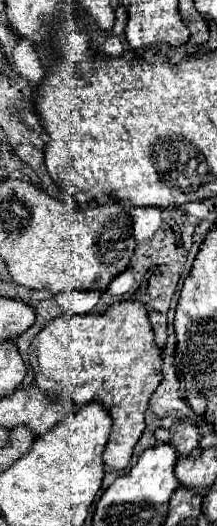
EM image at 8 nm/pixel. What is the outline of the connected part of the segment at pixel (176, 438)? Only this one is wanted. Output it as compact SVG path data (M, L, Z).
M189 421L175 423L175 431L171 431L169 445L171 443L173 443L173 447L177 449L177 453L181 457L191 455L199 447L199 431L197 431L197 427L193 423L189 423Z

